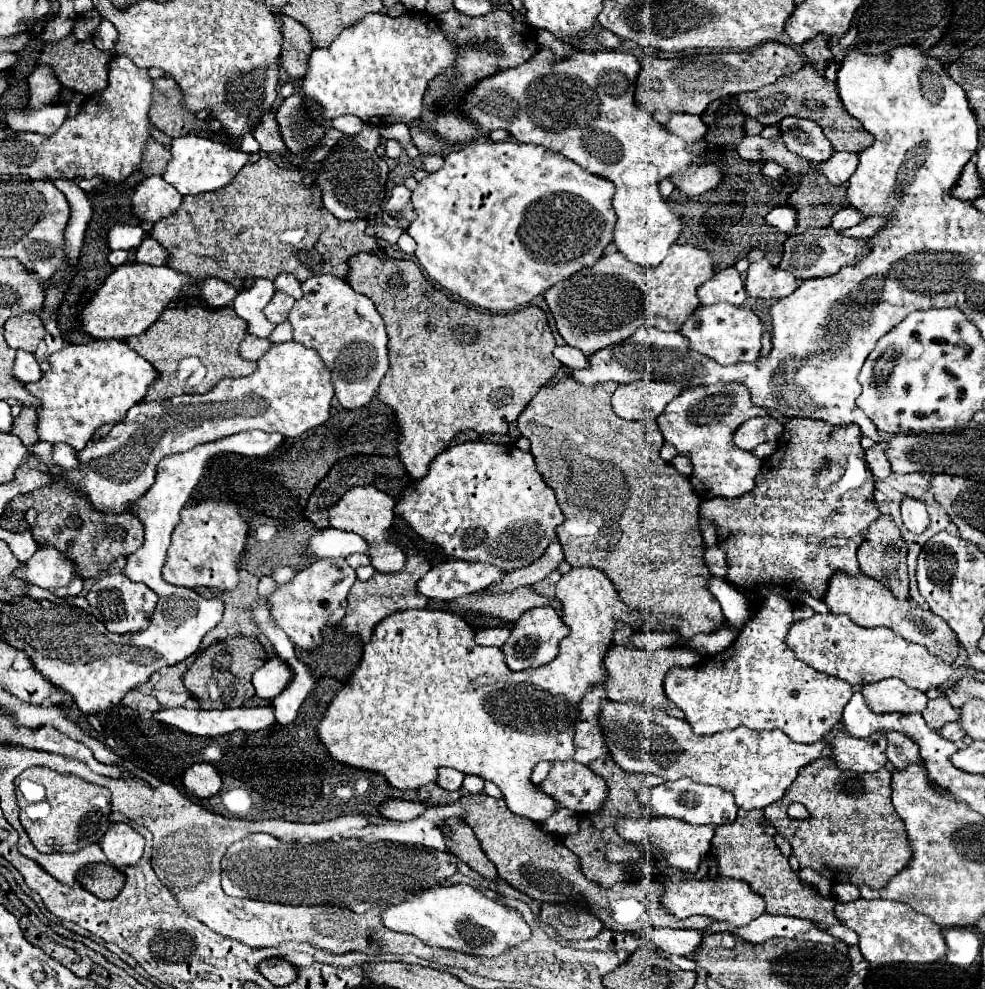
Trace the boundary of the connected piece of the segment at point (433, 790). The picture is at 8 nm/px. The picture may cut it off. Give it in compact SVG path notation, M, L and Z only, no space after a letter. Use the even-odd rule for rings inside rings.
M430 783L430 785L424 785L418 789L418 801L430 803L430 805L452 805L458 799L460 799L458 791L440 789L440 785L436 785L436 783Z

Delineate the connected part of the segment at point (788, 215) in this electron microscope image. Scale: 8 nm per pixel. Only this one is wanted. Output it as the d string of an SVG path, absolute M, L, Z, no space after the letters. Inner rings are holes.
M774 207L766 215L766 223L776 227L782 233L792 235L794 233L794 225L796 225L796 211L792 207Z

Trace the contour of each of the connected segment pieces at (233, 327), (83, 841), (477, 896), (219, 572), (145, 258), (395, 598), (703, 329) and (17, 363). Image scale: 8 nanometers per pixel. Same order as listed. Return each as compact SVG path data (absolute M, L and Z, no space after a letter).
M190 305L186 309L182 307L164 309L156 325L152 325L148 333L144 333L144 359L158 369L160 373L158 379L164 379L160 385L160 397L172 399L174 395L184 395L184 393L204 393L210 391L220 379L250 375L256 369L256 363L242 359L238 353L238 343L242 341L244 335L246 335L246 321L238 317L232 307L206 309L200 305Z
M46 767L26 769L15 779L20 823L40 853L76 853L98 843L110 827L110 791Z
M464 883L448 887L432 887L418 893L412 901L392 905L384 909L382 923L392 931L410 933L420 941L424 941L426 945L456 949L468 955L482 957L502 955L506 949L530 937L530 927L524 923L518 911L484 897L480 891Z
M204 501L182 509L182 519L172 531L172 543L162 567L164 581L182 587L212 587L212 589L234 589L238 585L236 561L240 559L246 545L248 525L240 517L232 503Z
M146 223L146 237L140 243L140 247L136 249L136 261L138 263L148 263L148 265L168 265L168 251L160 249L158 241L150 235L152 233L152 225Z
M418 551L414 555L410 555L406 559L406 565L400 573L380 573L376 571L372 579L368 581L356 581L350 589L350 595L346 599L346 617L342 619L342 629L348 635L358 635L362 639L362 643L368 643L372 639L372 633L376 629L376 625L390 617L392 613L398 611L406 611L406 609L424 609L428 607L428 597L420 597L420 593L416 593L416 581L428 573L428 569L432 567L430 563L430 553L426 551Z
M726 303L708 305L696 309L696 315L686 321L680 331L690 341L690 349L704 353L718 361L720 365L734 365L738 361L756 361L760 353L760 337L762 337L762 323L760 317L748 307L734 307Z
M18 351L16 353L12 373L18 381L38 381L42 377L42 369L40 369L38 361L28 351Z

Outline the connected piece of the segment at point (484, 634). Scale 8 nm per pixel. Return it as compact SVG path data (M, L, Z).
M488 627L476 631L476 643L478 645L490 645L490 647L502 647L510 635L508 627Z

